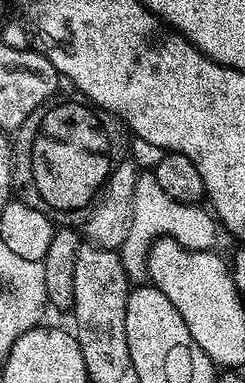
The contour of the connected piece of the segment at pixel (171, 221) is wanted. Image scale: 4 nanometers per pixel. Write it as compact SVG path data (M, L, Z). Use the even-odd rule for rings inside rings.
M143 172L138 175L131 212L131 228L119 251L130 283L141 284L146 281L149 250L158 238L170 238L188 250L213 250L216 247L219 223L208 209L201 209L200 205L188 206L179 204L179 200L171 200L171 196L167 196L167 192L159 188L159 180L155 180L153 173Z

